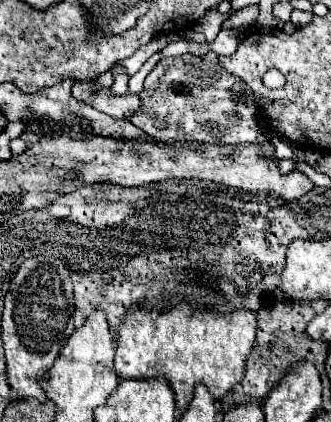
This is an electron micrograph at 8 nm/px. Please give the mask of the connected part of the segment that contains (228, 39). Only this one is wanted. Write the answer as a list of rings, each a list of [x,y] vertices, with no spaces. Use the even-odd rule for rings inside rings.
[[[221,29],[217,39],[209,45],[209,49],[213,49],[219,55],[231,55],[237,49],[237,39],[243,37],[247,29]]]

